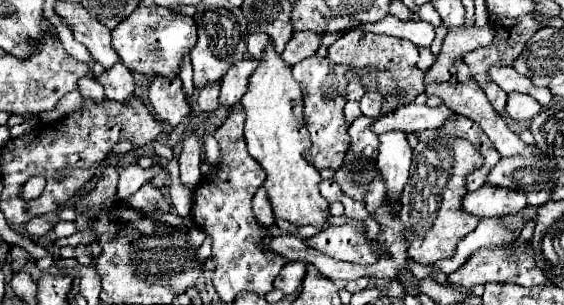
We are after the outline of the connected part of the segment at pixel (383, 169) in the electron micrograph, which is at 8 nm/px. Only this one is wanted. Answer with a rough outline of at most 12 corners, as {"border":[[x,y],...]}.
{"border":[[403,132],[379,134],[377,168],[397,202],[411,168]]}

